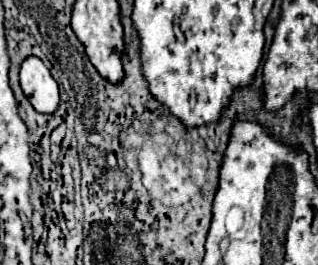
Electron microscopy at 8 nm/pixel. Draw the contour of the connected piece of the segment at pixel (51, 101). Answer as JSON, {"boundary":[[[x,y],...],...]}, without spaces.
{"boundary":[[[26,57],[20,67],[20,85],[32,107],[40,113],[54,113],[58,109],[58,83],[48,67],[38,57]]]}

